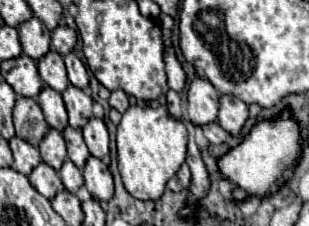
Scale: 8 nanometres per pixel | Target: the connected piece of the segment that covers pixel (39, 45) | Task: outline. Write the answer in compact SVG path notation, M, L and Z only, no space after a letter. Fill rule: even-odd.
M31 18L19 26L19 40L23 52L35 62L51 50L51 32L43 26L43 22L39 22L39 18Z

